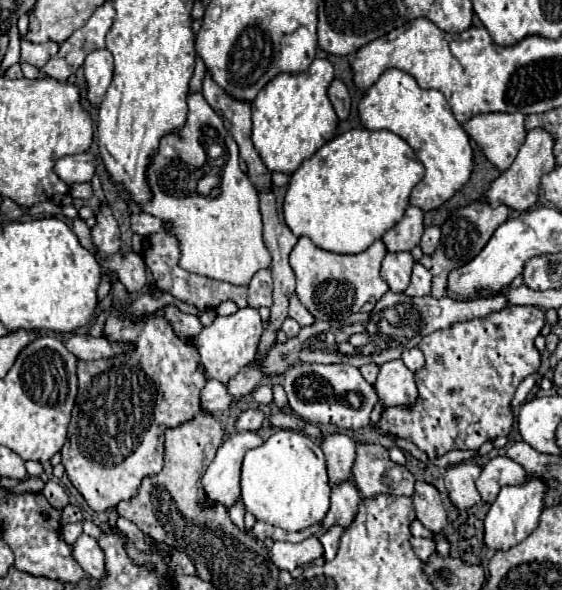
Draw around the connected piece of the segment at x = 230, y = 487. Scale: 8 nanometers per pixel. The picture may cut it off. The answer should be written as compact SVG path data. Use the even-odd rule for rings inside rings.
M235 433L229 439L223 441L219 447L213 463L207 467L207 473L203 477L203 489L207 495L205 505L209 503L223 503L225 507L231 507L239 495L239 475L241 475L241 463L249 449L259 447L263 443L261 435L255 433Z

